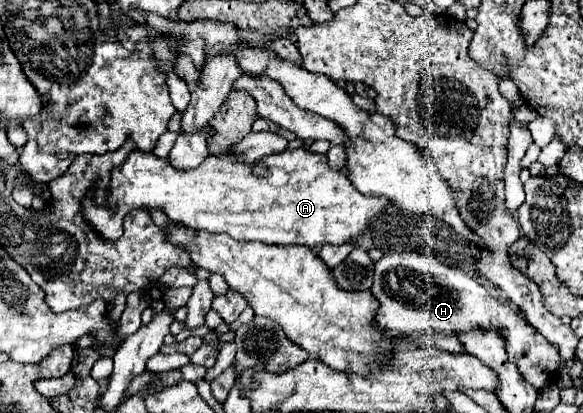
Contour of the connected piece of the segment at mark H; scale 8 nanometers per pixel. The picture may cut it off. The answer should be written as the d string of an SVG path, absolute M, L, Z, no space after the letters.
M402 252L402 254L386 254L376 262L374 286L372 294L380 302L376 310L374 322L376 326L398 332L468 332L476 328L496 330L506 340L508 360L514 362L536 390L542 390L546 384L556 380L558 368L562 366L562 358L558 348L552 346L530 322L520 314L520 310L510 308L502 300L490 296L490 292L480 284L480 280L470 278L462 270L440 264L434 256Z

